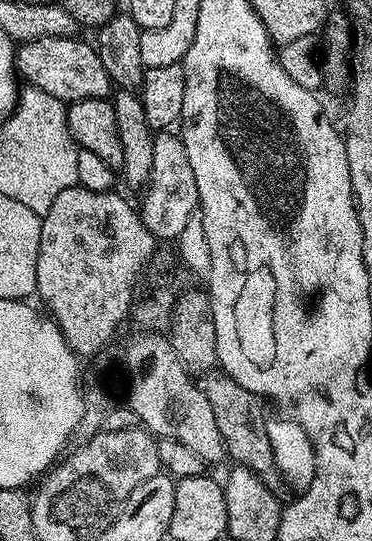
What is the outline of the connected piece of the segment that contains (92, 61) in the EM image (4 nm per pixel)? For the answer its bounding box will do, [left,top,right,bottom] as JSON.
[16,37,113,104]

